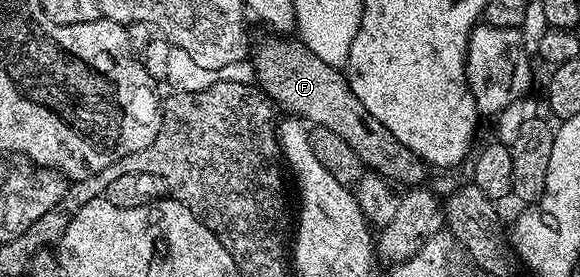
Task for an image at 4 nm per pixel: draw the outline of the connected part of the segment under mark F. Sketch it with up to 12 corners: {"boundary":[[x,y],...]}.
{"boundary":[[298,40],[256,50],[258,89],[337,132],[364,167],[422,187],[428,163],[369,116],[340,67]]}

